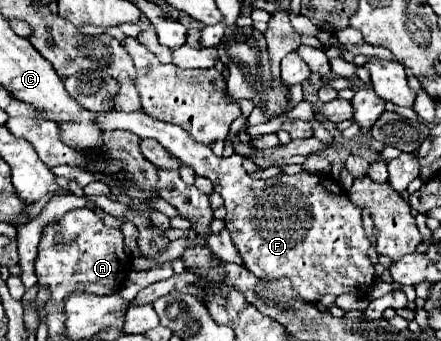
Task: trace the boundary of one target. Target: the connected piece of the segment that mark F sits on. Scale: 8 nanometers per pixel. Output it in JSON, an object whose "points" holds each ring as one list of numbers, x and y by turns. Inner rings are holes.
{"points":[[100,113,98,115,98,125,102,131,112,131,112,129,126,129,136,133,138,137,152,137,156,139,164,149,168,149,172,155,176,155,182,163,194,167,196,175,208,177,214,185,214,191,218,191,224,199,224,207,228,211,226,215,226,229,232,235,232,243,236,245,244,267,252,271,260,279,282,279,290,277,294,289,304,297,304,301,318,303,322,295,332,293,332,295,342,295,342,293,356,293,358,297,366,297,370,283,374,283,374,263,370,259,370,249,372,243,368,235,364,233,362,225,362,209,354,205,348,197,348,193,340,187,340,183,332,175,318,175,318,173,308,173,302,171,298,175,286,175,280,173,268,181,254,181,242,167,242,157,232,155,232,157,218,157,212,153,212,149,204,143,194,141,182,127,156,121,148,117,146,113]]}

